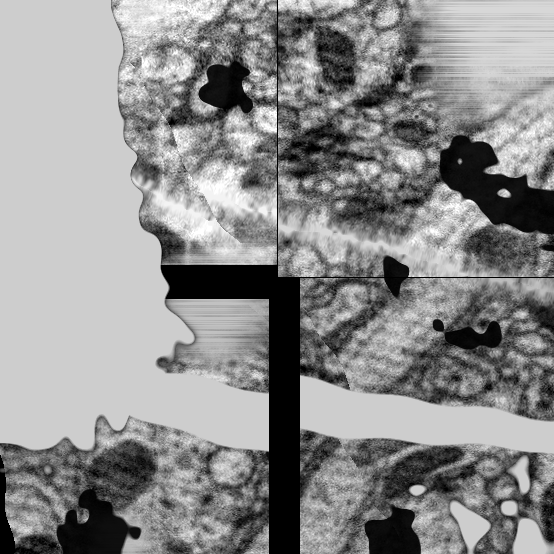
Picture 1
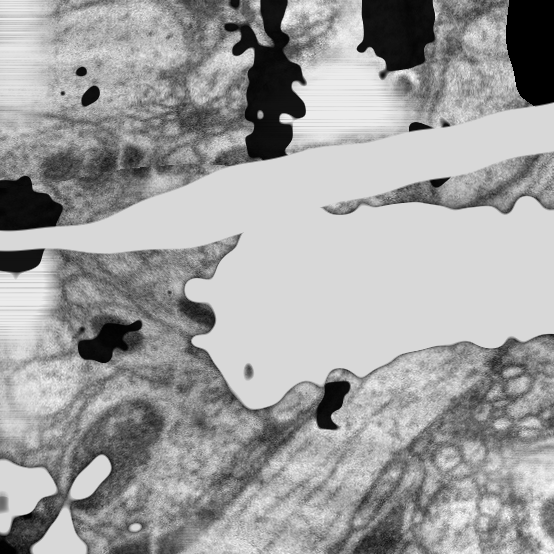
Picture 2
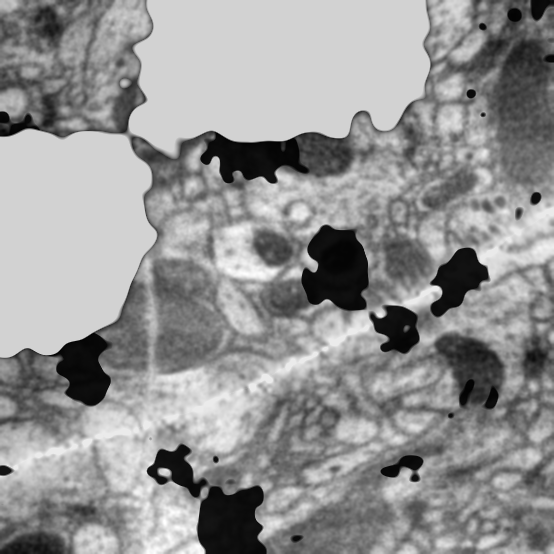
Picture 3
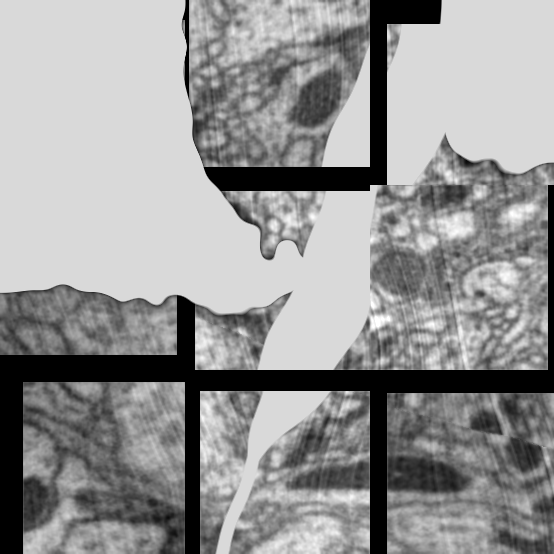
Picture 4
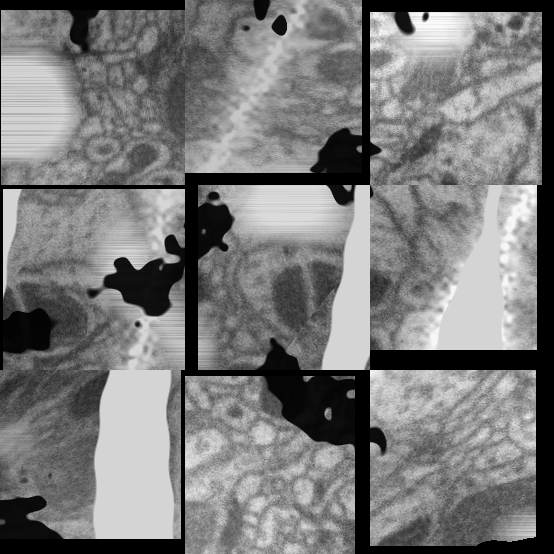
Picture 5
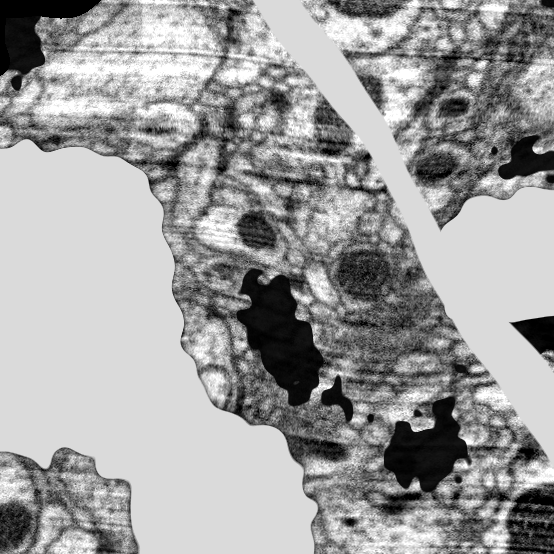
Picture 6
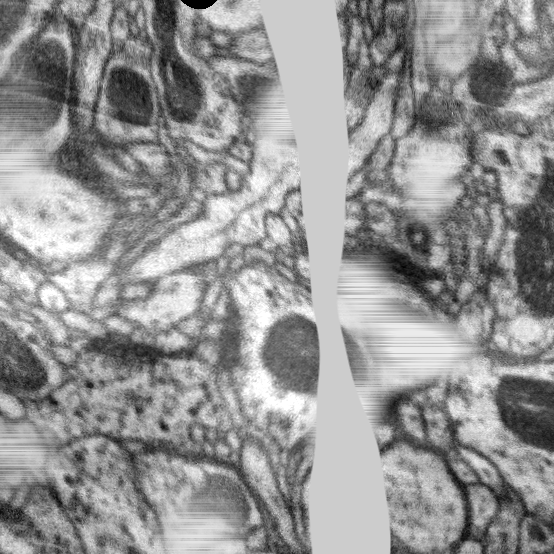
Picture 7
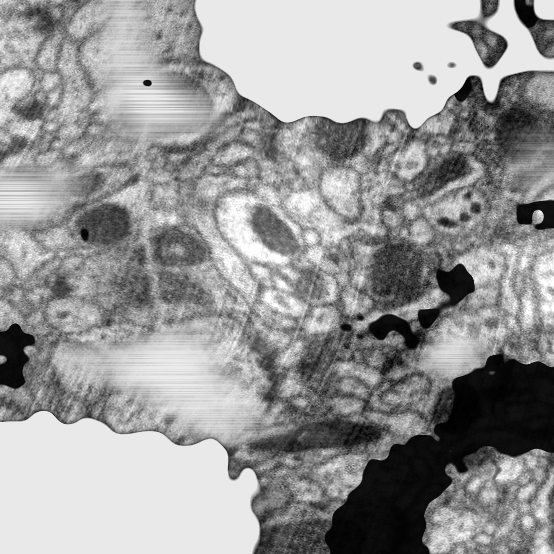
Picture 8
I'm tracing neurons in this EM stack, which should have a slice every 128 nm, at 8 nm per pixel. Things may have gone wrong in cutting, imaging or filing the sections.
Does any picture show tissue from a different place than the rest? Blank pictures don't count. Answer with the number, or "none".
7

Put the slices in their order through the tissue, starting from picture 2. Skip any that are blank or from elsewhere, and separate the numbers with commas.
2, 1, 6, 4, 8, 5, 3

